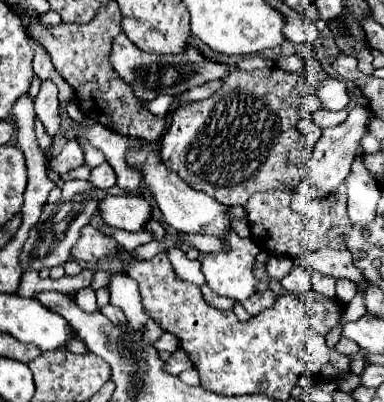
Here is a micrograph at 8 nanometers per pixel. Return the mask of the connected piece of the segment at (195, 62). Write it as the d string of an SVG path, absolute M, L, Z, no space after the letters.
M123 32L119 36L115 36L115 40L111 44L109 62L115 68L115 72L119 74L119 78L123 78L123 82L127 82L133 88L133 94L139 100L153 100L159 94L179 96L179 94L187 92L189 88L195 88L195 86L205 84L209 80L219 80L227 74L227 66L203 58L201 52L193 46L187 46L187 50L177 56L175 54L171 54L171 56L149 54L149 52L139 50Z

